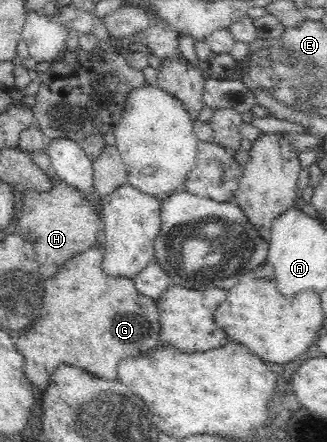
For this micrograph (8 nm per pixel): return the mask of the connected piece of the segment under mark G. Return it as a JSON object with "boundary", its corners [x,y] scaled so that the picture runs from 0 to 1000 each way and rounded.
{"boundary":[[[303,550],[281,554],[263,568],[223,577],[202,593],[190,593],[183,613],[141,629],[135,638],[135,681],[122,713],[98,740],[49,767],[55,794],[73,803],[80,821],[80,853],[98,871],[141,880],[135,862],[153,857],[159,839],[177,826],[214,821],[245,826],[251,835],[312,853],[312,857],[355,857],[355,830],[367,814],[425,805],[471,790],[489,774],[489,724],[483,722],[483,692],[477,679],[428,665],[410,633],[391,627],[330,624],[312,606],[315,561]]]}

